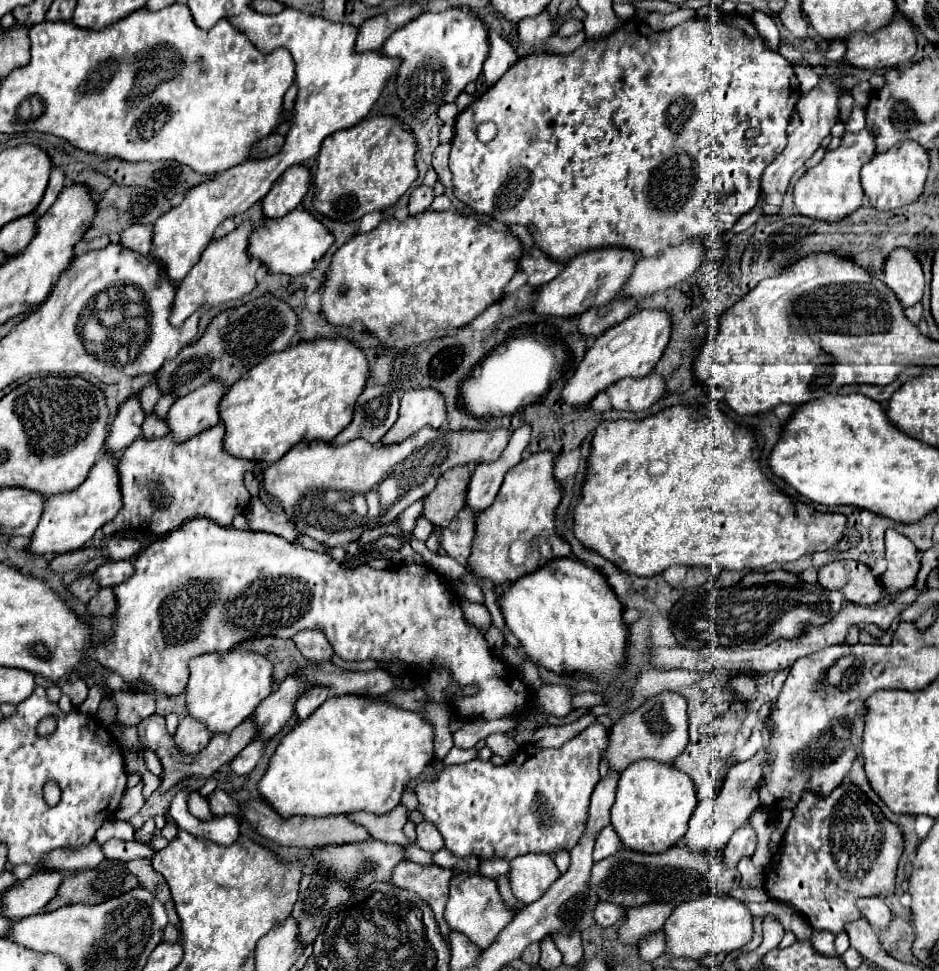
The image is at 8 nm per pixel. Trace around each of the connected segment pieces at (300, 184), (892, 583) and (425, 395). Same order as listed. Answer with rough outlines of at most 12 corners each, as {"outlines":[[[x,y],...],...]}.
{"outlines":[[[305,166],[287,168],[261,200],[265,218],[295,210],[309,190]],[[899,532],[885,534],[885,596],[915,584],[917,548]],[[433,388],[407,390],[381,444],[399,444],[423,426],[443,428],[445,402]]]}

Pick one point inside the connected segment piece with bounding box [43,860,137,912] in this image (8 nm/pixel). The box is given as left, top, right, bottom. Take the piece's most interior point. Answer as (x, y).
(111, 878)

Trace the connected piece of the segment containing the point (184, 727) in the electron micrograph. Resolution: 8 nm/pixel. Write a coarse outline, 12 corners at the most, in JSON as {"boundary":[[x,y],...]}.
{"boundary":[[185,716],[173,742],[187,756],[197,756],[213,734]]}

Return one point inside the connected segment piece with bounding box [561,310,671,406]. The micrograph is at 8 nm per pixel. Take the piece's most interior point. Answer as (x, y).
(631, 348)

